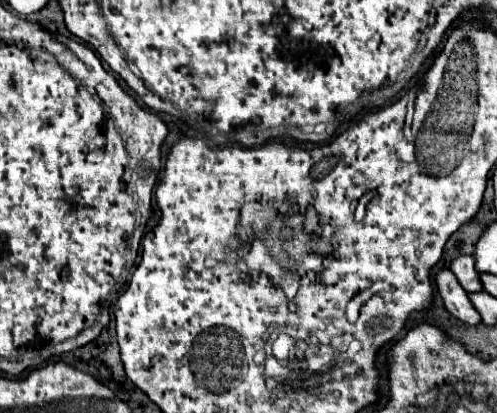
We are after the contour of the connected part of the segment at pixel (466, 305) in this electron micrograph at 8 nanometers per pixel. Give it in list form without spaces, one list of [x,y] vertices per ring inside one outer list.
[[[441,270],[437,274],[437,288],[439,288],[439,296],[445,302],[445,308],[459,318],[465,324],[477,326],[481,324],[481,316],[479,312],[473,308],[469,294],[463,290],[463,286],[459,284],[459,280],[455,278],[455,274],[451,270]]]

